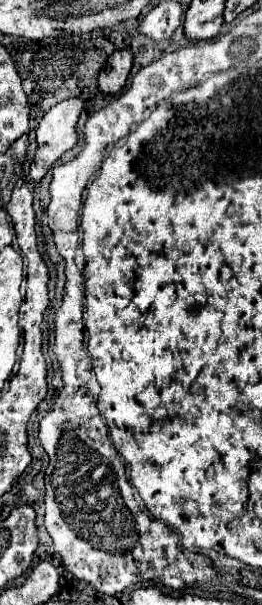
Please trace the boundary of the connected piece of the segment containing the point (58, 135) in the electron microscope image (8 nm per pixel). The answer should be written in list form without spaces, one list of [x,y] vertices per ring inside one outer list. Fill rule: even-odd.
[[[79,97],[65,99],[51,107],[37,127],[37,155],[31,163],[31,179],[41,181],[43,175],[77,143],[77,119],[85,103]]]

